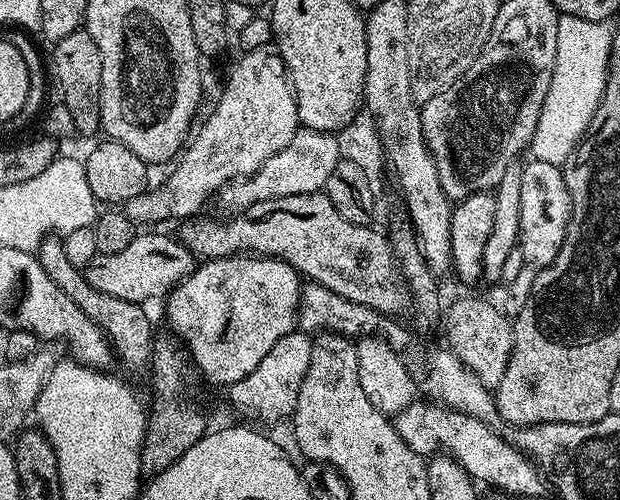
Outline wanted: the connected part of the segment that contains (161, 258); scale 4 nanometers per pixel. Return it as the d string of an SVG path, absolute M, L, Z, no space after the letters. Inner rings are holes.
M156 232L135 233L132 244L115 254L98 254L84 271L88 284L96 288L96 292L104 292L108 296L116 296L120 300L149 303L149 298L161 299L184 281L194 270L196 259L189 249L175 237Z

